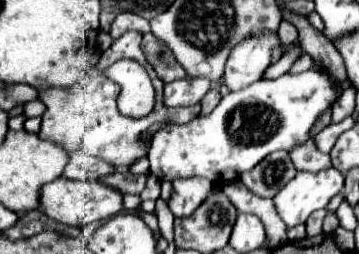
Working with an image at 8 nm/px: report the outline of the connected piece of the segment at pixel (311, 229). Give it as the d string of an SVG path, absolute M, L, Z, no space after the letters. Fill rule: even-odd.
M324 208L324 210L314 212L314 214L310 216L310 220L306 220L306 232L308 232L308 236L316 236L316 234L322 232L322 220L324 220L326 214L328 214L328 210Z

